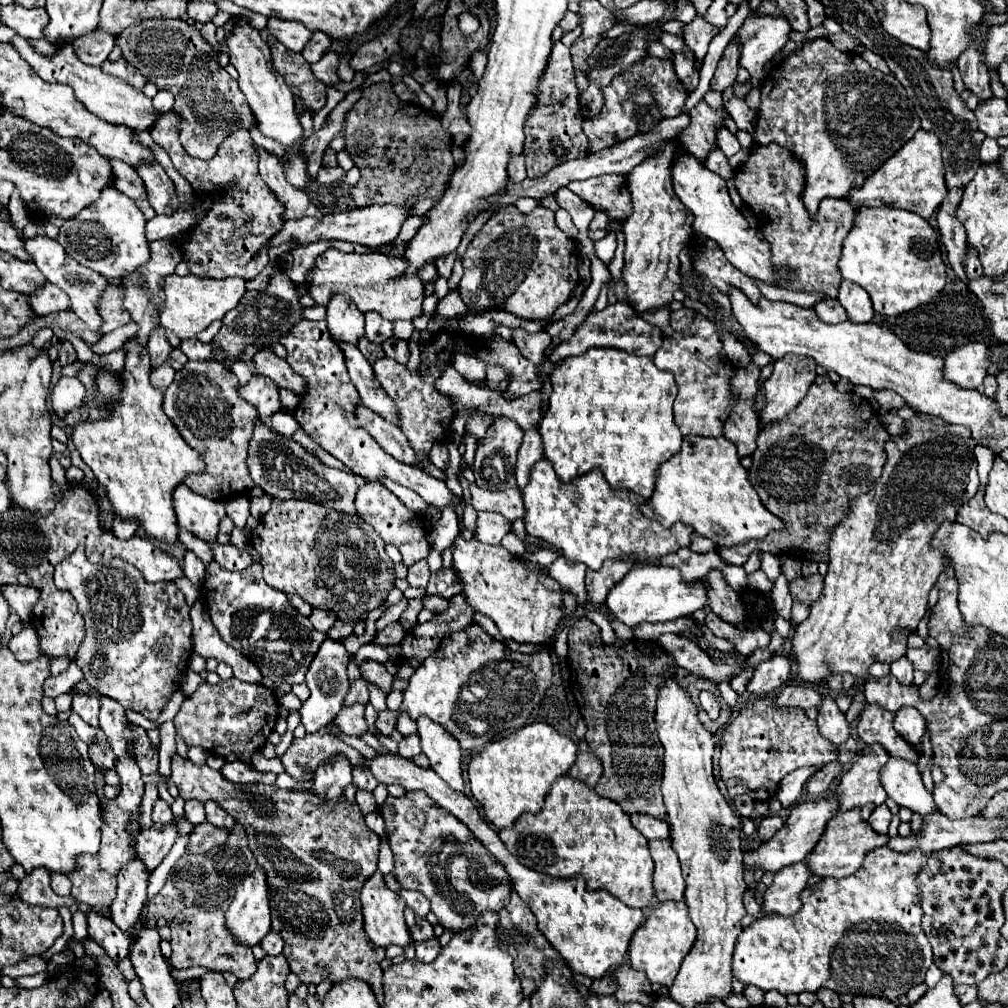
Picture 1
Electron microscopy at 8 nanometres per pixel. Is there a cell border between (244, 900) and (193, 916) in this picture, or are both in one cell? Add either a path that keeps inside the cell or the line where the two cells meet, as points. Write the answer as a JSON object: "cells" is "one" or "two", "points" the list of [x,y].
{"cells":"two","points":[[226,911],[226,923],[228,924],[229,930],[232,931],[234,939],[236,939],[238,943],[244,943],[245,946],[252,947]]}

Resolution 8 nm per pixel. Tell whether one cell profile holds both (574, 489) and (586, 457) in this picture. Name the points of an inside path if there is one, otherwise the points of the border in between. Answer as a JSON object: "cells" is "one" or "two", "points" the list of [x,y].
{"cells":"two","points":[[547,459],[553,463],[553,468],[562,481],[573,480],[573,478],[587,474],[587,472],[595,468],[600,468],[607,482],[617,489]]}

